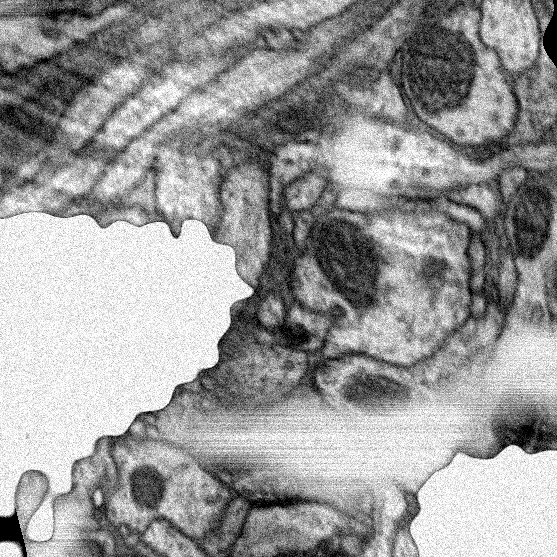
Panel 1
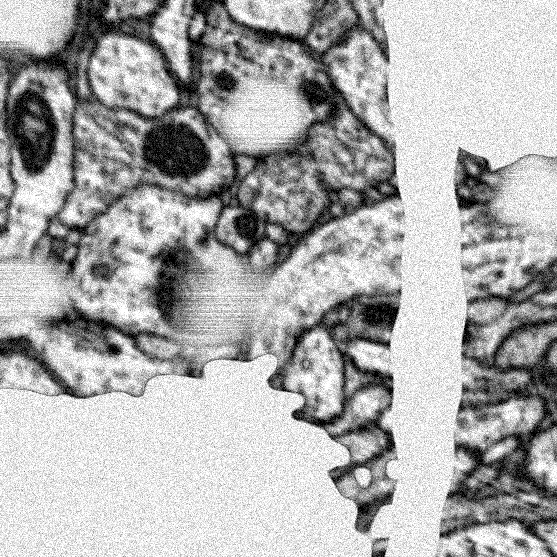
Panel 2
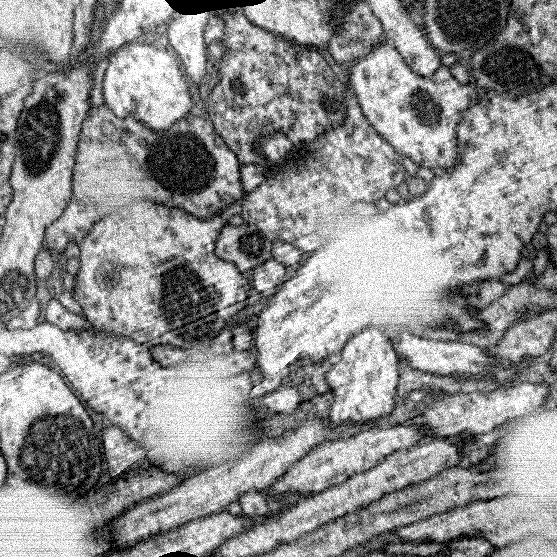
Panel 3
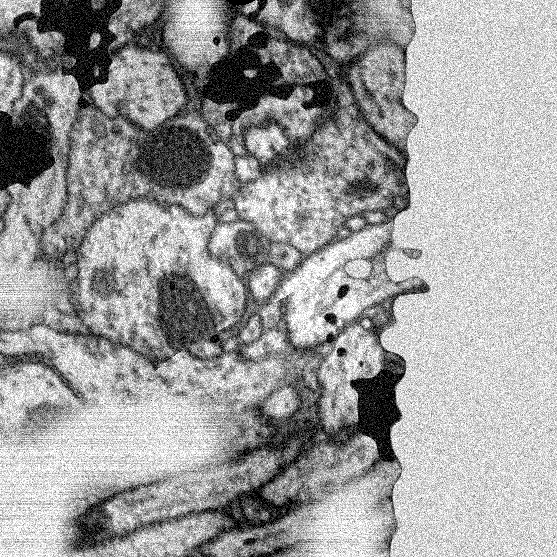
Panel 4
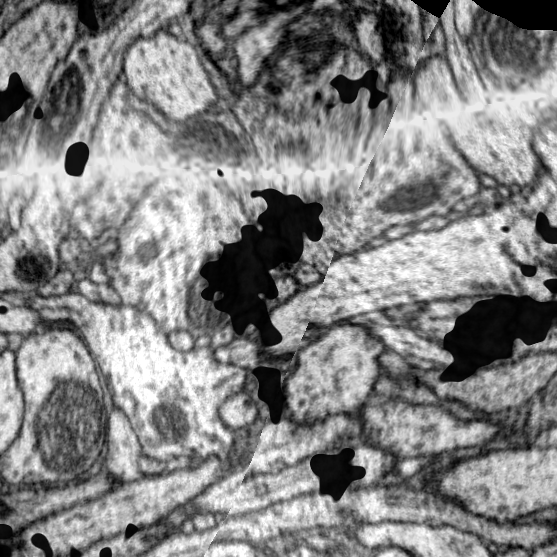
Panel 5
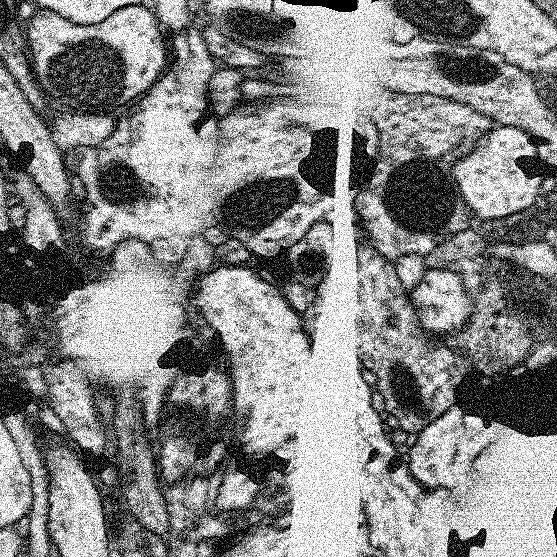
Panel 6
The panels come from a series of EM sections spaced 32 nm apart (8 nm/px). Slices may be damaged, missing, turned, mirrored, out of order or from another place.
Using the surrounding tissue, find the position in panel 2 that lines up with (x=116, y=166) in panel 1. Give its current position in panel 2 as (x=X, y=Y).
(x=377, y=409)

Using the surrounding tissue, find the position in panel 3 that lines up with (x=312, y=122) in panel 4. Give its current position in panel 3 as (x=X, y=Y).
(x=317, y=123)

